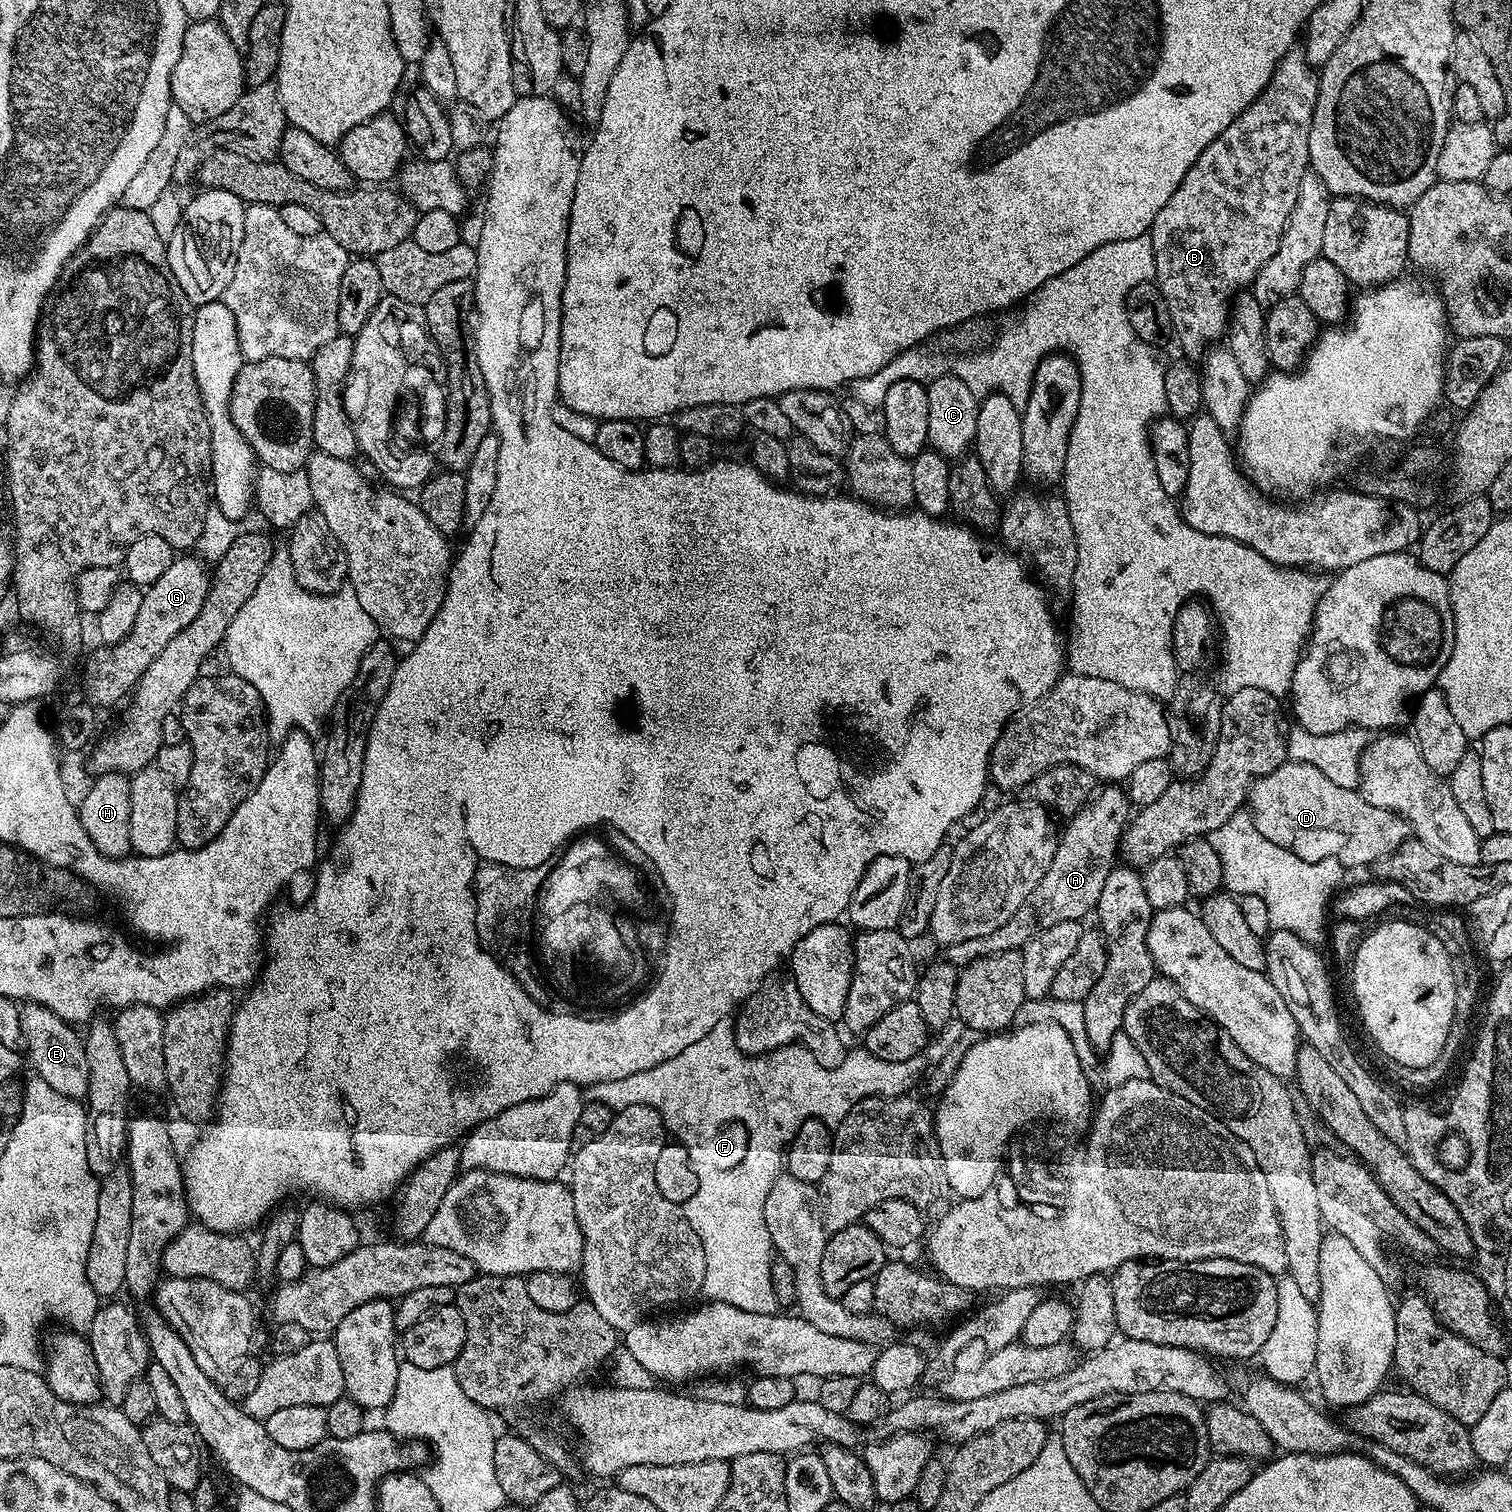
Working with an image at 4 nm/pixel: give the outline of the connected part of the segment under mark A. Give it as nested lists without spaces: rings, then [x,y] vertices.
[[[1120,786],[1101,787],[1088,803],[1083,804],[1079,811],[1065,823],[1068,825],[1059,833],[1054,858],[1046,874],[1042,874],[1042,882],[1034,886],[1027,902],[1018,906],[1018,910],[1014,910],[1010,922],[1005,922],[1003,926],[998,926],[998,930],[994,930],[990,938],[990,944],[993,944],[991,947],[997,952],[1014,952],[1023,949],[1024,943],[1032,939],[1041,928],[1049,928],[1058,922],[1067,920],[1083,921],[1084,915],[1087,912],[1089,915],[1095,909],[1098,898],[1102,894],[1102,886],[1106,886],[1106,878],[1117,863],[1120,837],[1128,827],[1133,812],[1134,805],[1128,799],[1127,791]]]

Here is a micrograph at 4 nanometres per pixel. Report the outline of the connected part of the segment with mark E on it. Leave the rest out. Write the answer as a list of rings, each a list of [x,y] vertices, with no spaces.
[[[25,1003],[20,1009],[22,1014],[23,1047],[28,1048],[28,1056],[32,1059],[32,1072],[47,1082],[58,1094],[66,1094],[66,1098],[83,1101],[88,1094],[90,1082],[90,1066],[86,1066],[86,1050],[79,1032],[73,1025],[58,1018],[43,1004]]]

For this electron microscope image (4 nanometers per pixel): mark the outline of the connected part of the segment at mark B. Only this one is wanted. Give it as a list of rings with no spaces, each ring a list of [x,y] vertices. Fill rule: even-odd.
[[[1293,50],[1278,62],[1270,82],[1249,108],[1242,110],[1186,170],[1186,178],[1170,194],[1170,202],[1158,210],[1150,229],[1156,274],[1154,283],[1160,289],[1166,306],[1170,306],[1172,331],[1180,339],[1185,357],[1203,357],[1228,330],[1230,309],[1237,292],[1247,289],[1258,270],[1278,250],[1278,242],[1288,225],[1294,202],[1298,202],[1298,182],[1309,171],[1308,143],[1310,126],[1318,102],[1320,78],[1303,51]]]

